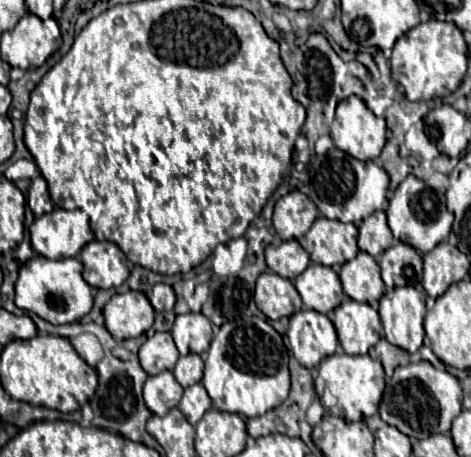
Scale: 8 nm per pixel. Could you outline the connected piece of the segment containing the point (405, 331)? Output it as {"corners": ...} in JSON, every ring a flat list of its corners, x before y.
{"corners":[[415,287,391,289,381,297,379,315,385,339,409,353,423,345,425,329,425,295]]}

